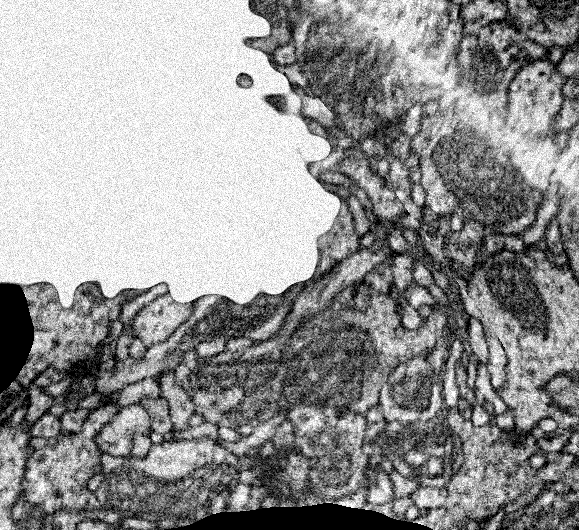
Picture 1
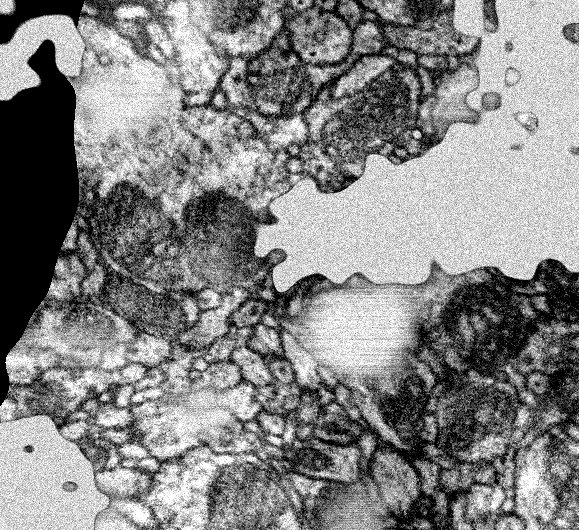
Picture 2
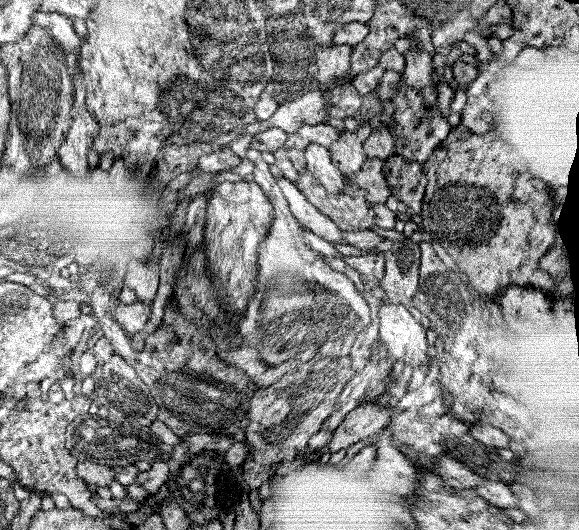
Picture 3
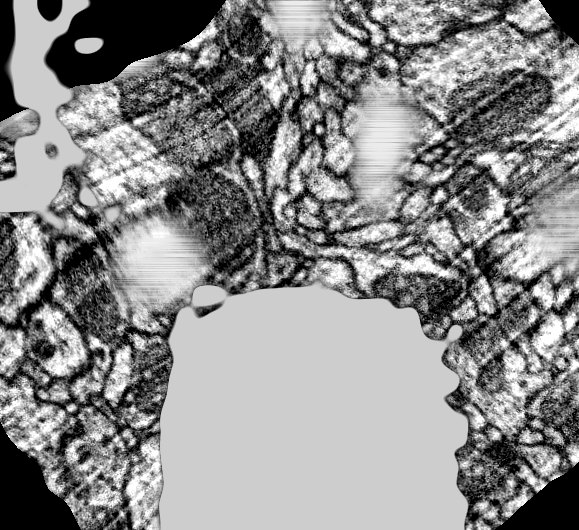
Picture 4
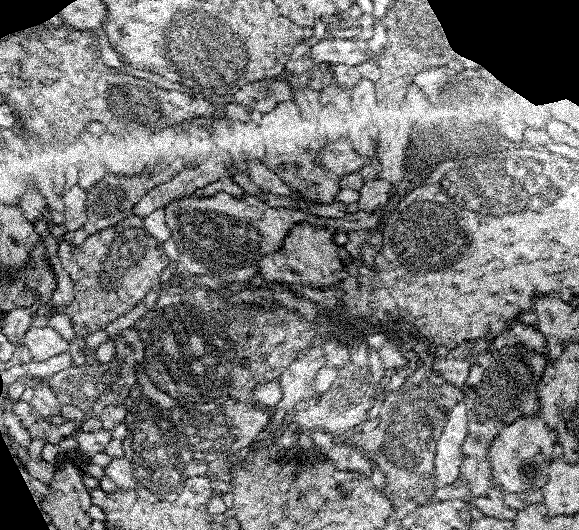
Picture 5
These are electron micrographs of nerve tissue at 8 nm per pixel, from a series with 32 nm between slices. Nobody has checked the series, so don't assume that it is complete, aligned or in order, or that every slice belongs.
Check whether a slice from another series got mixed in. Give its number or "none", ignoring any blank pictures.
none

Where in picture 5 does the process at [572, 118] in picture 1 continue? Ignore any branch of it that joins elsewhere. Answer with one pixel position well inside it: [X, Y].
[494, 506]

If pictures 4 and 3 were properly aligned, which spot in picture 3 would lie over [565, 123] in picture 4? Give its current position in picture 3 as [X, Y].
[484, 273]

